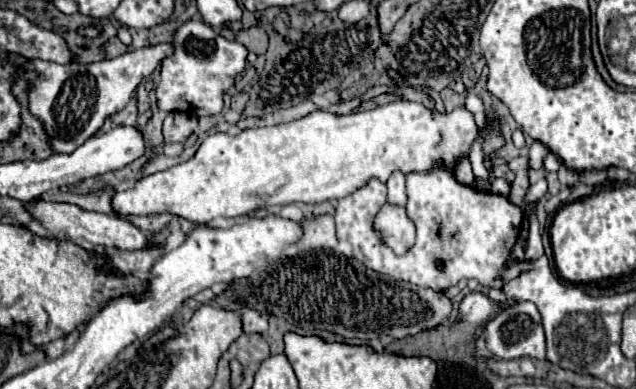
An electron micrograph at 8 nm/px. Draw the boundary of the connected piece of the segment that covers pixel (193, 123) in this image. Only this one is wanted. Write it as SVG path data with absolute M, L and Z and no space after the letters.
M169 112L163 122L165 142L185 142L197 128L197 118L187 112Z

